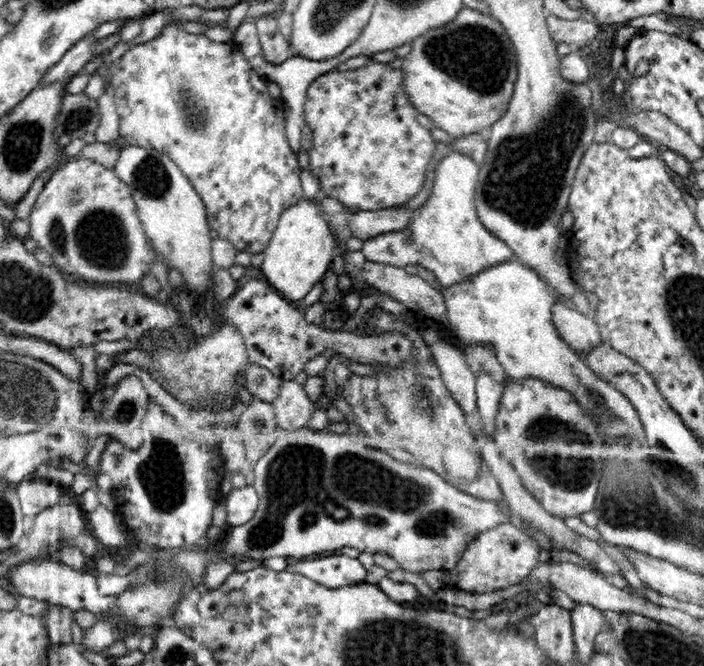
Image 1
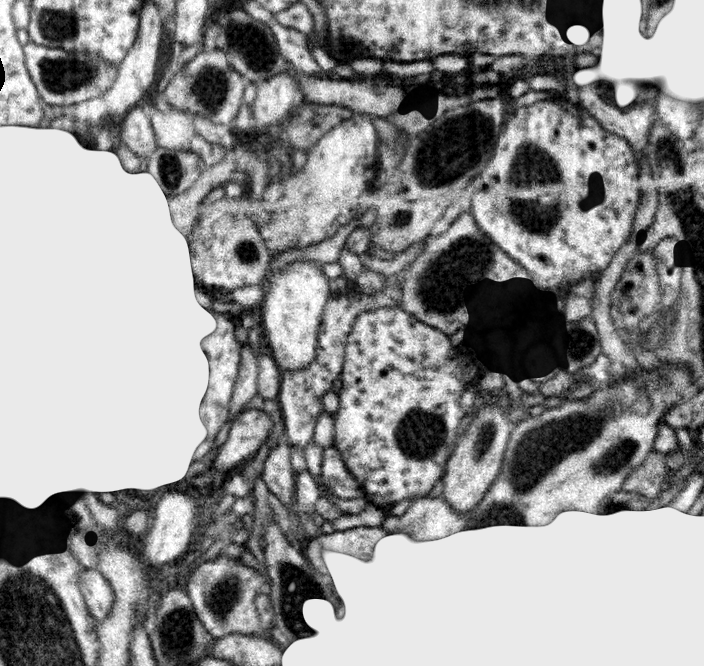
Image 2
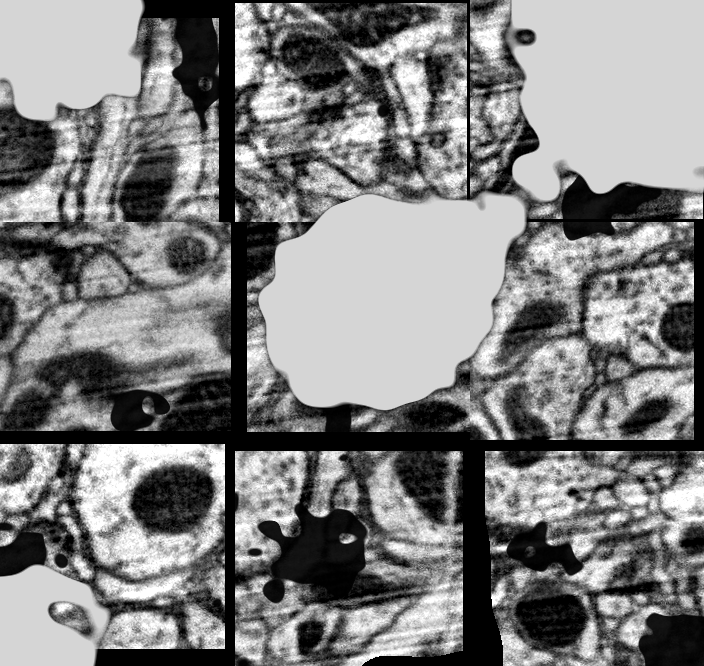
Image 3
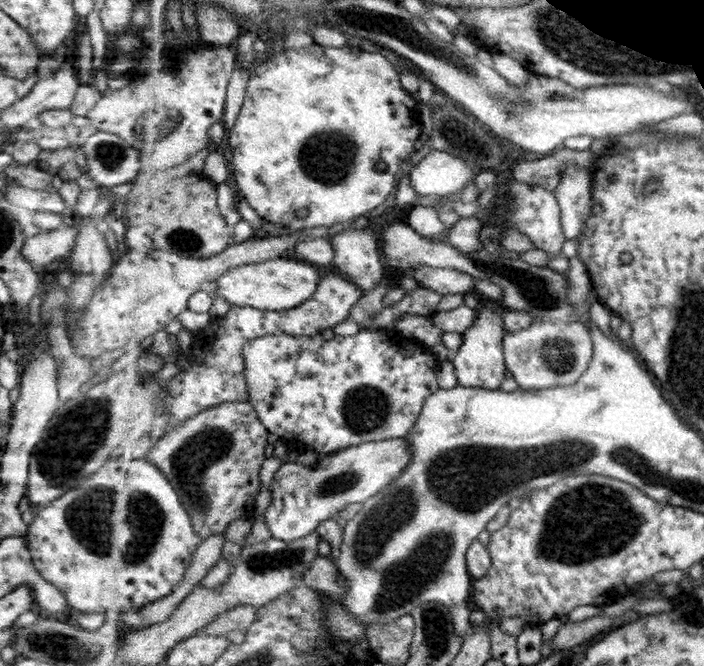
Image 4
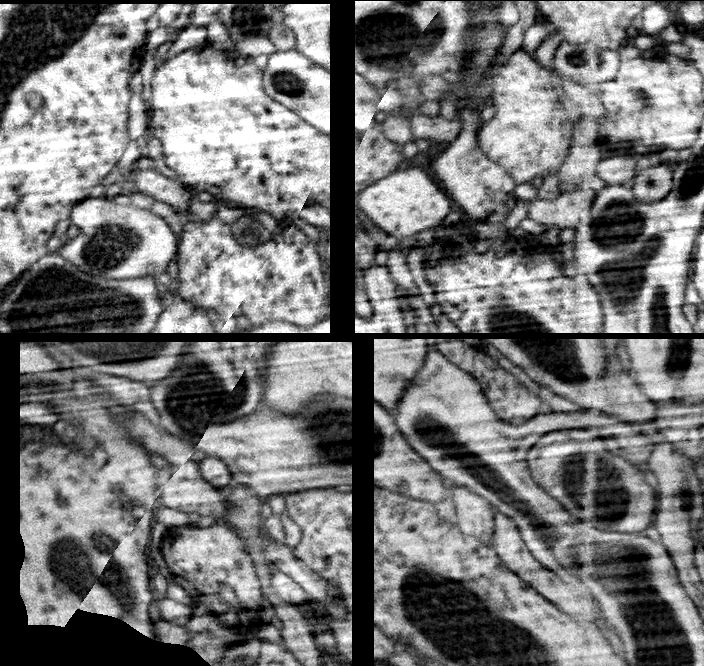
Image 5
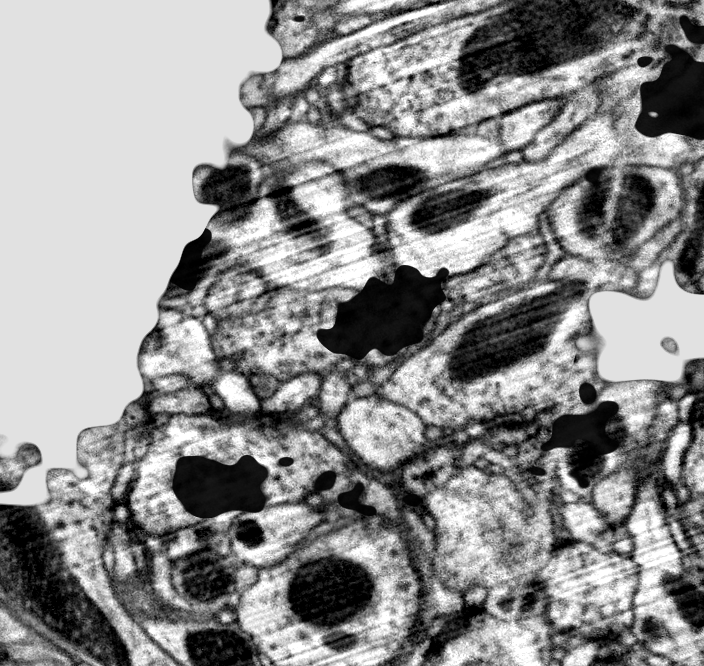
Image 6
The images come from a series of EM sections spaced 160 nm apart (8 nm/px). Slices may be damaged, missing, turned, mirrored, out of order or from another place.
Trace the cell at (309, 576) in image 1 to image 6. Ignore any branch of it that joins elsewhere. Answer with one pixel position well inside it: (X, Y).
(682, 436)

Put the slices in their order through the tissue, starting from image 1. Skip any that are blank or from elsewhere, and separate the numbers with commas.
1, 5, 6, 3, 4, 2

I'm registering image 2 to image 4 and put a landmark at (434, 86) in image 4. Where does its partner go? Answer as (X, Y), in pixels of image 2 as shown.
(97, 498)

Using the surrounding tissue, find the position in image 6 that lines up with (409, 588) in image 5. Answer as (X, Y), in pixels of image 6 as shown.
(467, 52)

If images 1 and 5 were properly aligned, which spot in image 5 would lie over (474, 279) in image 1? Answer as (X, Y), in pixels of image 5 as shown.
(428, 393)

